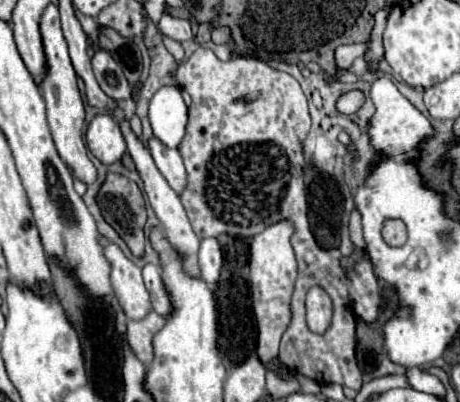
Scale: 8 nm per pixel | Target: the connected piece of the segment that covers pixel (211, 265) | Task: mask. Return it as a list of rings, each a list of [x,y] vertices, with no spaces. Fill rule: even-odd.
[[[203,239],[199,247],[199,269],[201,277],[215,287],[219,281],[219,273],[223,267],[223,253],[217,239]]]

